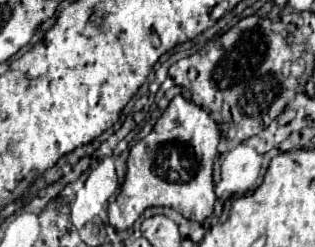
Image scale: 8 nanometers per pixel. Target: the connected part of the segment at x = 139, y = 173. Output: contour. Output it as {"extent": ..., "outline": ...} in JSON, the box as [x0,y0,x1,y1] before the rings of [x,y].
{"extent":[108,97,220,231],"outline":[[[174,97],[150,135],[130,149],[128,173],[116,201],[108,207],[110,225],[124,231],[146,207],[172,207],[190,221],[204,221],[214,209],[212,165],[218,157],[220,131],[209,113],[184,97]]]}

